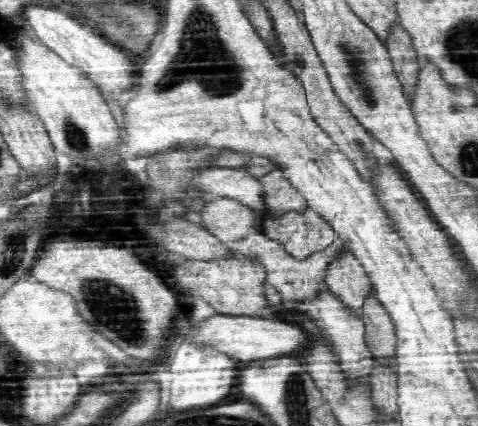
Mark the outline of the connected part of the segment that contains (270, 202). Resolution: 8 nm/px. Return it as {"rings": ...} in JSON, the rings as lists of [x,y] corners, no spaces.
{"rings":[[[273,169],[270,173],[260,177],[265,193],[267,212],[282,216],[290,211],[304,213],[307,211],[307,201],[302,194],[284,177],[281,169]]]}

